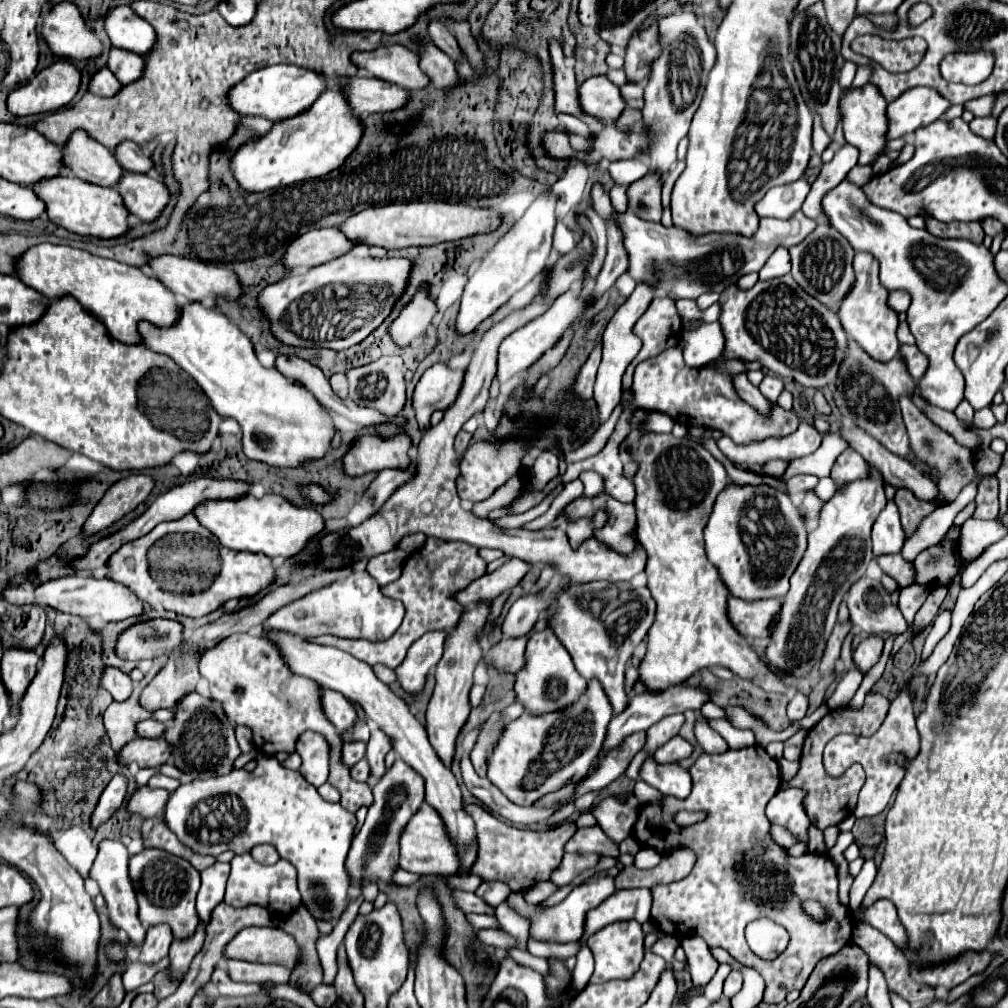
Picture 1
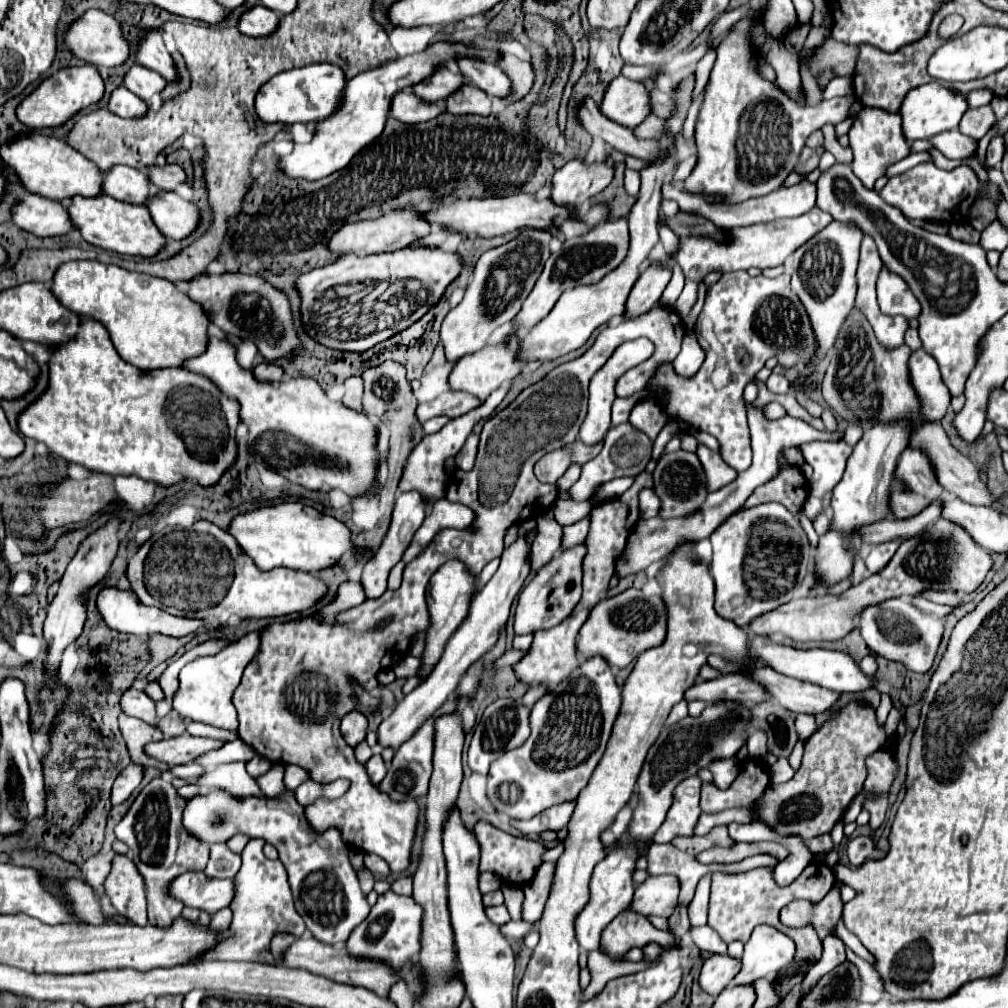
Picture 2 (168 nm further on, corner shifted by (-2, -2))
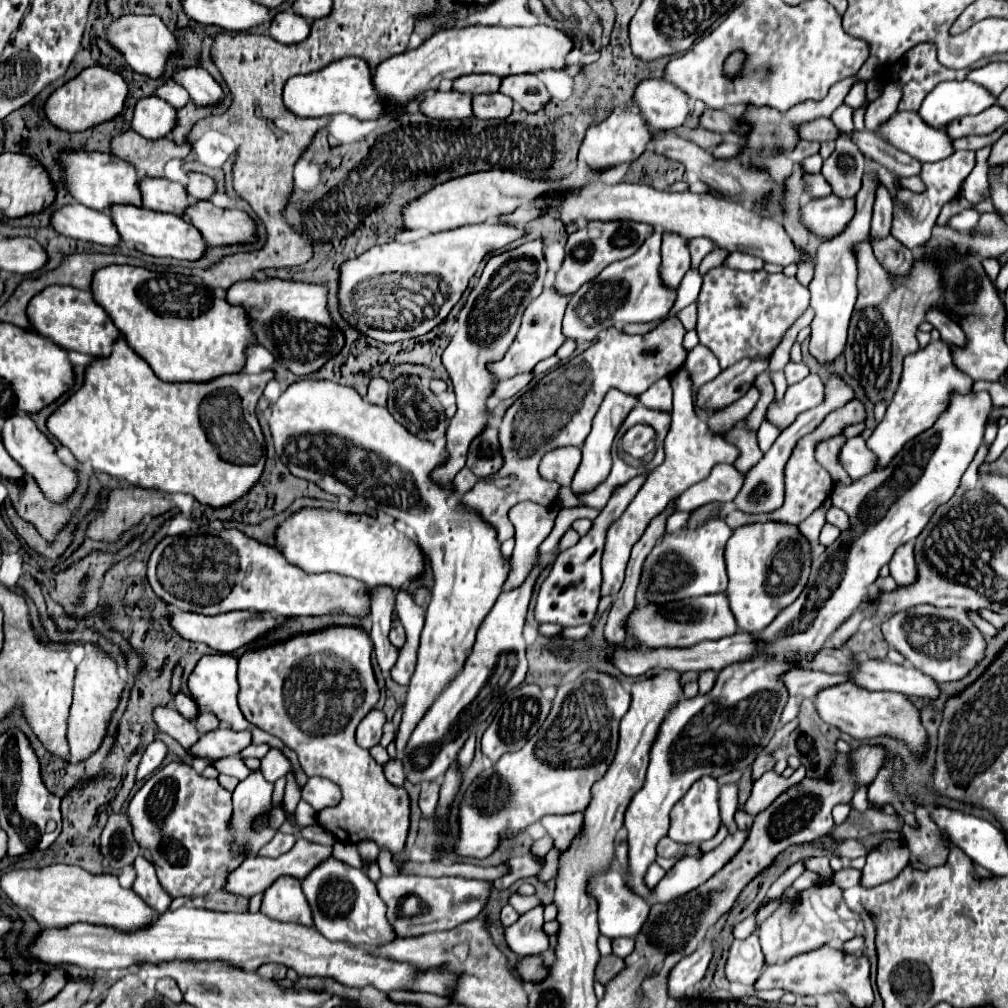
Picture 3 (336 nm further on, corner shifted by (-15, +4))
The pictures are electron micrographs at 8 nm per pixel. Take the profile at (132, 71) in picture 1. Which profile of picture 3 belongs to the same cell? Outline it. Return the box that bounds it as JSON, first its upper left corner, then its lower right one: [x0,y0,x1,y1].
[157,80,191,108]

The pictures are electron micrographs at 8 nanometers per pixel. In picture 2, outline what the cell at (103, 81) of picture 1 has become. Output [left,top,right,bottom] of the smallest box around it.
[108,86,146,118]

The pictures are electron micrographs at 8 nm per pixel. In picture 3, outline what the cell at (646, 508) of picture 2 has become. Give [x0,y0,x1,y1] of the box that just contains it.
[677,464,743,510]

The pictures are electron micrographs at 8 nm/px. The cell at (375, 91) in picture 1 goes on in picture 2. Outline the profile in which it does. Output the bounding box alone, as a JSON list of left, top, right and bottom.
[390,90,442,124]

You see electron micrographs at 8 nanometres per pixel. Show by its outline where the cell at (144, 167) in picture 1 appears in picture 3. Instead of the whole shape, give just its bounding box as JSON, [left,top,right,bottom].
[187,172,215,202]

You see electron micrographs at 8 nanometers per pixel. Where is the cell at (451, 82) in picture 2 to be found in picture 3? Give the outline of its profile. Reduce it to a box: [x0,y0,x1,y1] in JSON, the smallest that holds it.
[453,74,501,94]

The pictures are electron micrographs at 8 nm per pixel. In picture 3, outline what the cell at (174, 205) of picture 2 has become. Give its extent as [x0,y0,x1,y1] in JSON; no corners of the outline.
[185,202,257,246]

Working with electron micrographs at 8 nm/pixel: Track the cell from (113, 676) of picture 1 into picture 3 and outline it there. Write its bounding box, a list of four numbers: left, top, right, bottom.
[153,706,199,752]

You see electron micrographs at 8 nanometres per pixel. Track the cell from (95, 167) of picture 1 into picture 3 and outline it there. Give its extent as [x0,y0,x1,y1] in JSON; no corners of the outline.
[139,178,189,218]

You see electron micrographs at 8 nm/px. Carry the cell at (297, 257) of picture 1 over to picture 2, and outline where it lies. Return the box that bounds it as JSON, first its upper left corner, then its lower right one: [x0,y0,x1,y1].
[326,210,432,256]

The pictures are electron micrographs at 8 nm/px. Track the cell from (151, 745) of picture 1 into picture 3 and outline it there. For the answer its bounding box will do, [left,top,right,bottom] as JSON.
[191,728,251,760]

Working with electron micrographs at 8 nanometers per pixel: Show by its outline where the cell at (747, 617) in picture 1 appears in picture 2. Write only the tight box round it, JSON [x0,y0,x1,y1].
[750,518,992,642]

